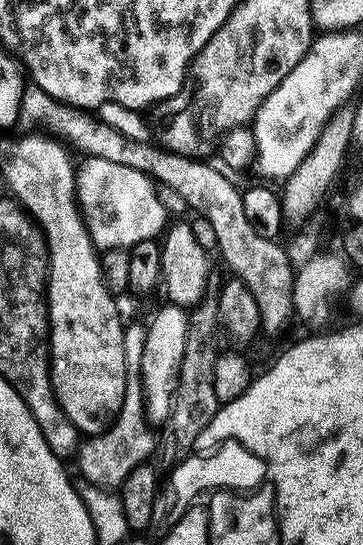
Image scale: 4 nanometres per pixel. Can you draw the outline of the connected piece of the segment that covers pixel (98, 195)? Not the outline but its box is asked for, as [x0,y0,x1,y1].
[76,156,165,250]

